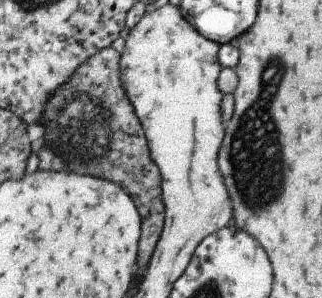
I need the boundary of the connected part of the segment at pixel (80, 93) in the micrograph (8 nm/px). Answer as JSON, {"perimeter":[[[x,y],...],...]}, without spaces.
{"perimeter":[[[112,47],[104,48],[89,57],[71,76],[61,85],[49,99],[44,112],[44,118],[39,122],[45,126],[45,143],[55,148],[67,162],[67,171],[79,174],[97,175],[108,181],[121,185],[136,202],[142,220],[142,231],[138,250],[138,272],[135,282],[144,278],[143,274],[160,239],[164,227],[165,205],[162,199],[160,168],[153,162],[146,134],[135,109],[125,92],[121,82],[120,53]]]}

